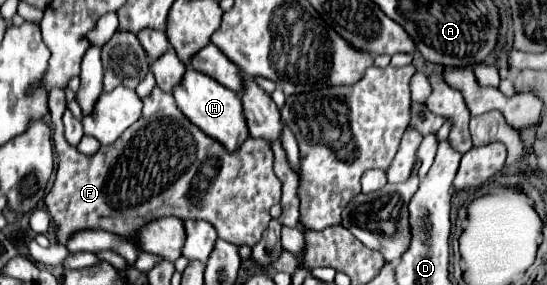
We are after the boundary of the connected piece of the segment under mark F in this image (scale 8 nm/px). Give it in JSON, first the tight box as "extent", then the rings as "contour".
{"extent":[44,87,280,247],"contour":[[[154,87],[152,93],[142,99],[142,103],[144,103],[142,117],[130,129],[126,129],[126,133],[122,133],[122,137],[118,137],[114,145],[100,147],[94,155],[84,155],[64,139],[64,125],[62,125],[62,115],[66,111],[64,89],[52,89],[48,93],[48,107],[54,125],[52,137],[58,153],[58,171],[56,181],[44,201],[52,217],[52,225],[58,233],[58,241],[66,245],[74,233],[86,229],[106,229],[134,241],[140,235],[142,225],[148,223],[148,217],[150,221],[160,217],[180,217],[180,219],[208,221],[210,225],[216,227],[220,239],[226,239],[228,243],[234,245],[254,247],[272,219],[270,207],[280,203],[280,181],[272,169],[274,155],[268,143],[250,137],[238,151],[228,153],[218,141],[206,137],[194,123],[186,119],[186,115],[176,107],[172,93],[164,93],[162,89]]]}

